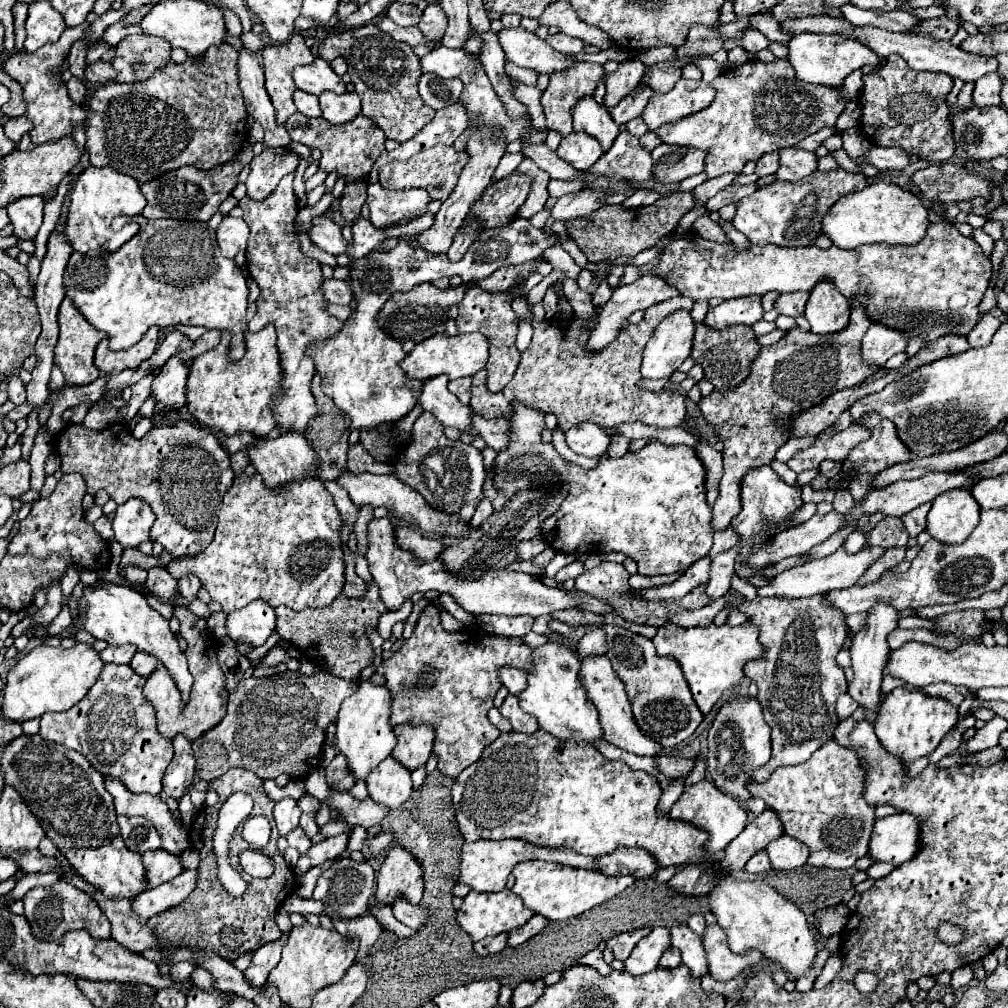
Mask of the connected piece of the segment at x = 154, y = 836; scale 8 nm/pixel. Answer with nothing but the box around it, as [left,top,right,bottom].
[118,817,162,853]

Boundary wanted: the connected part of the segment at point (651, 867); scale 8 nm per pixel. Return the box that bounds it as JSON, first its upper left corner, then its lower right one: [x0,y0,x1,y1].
[596,847,658,879]

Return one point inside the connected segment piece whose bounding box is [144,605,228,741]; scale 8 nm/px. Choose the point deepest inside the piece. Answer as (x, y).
(207, 705)

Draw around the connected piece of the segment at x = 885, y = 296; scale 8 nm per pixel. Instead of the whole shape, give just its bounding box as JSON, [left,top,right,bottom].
[620,221,992,341]

